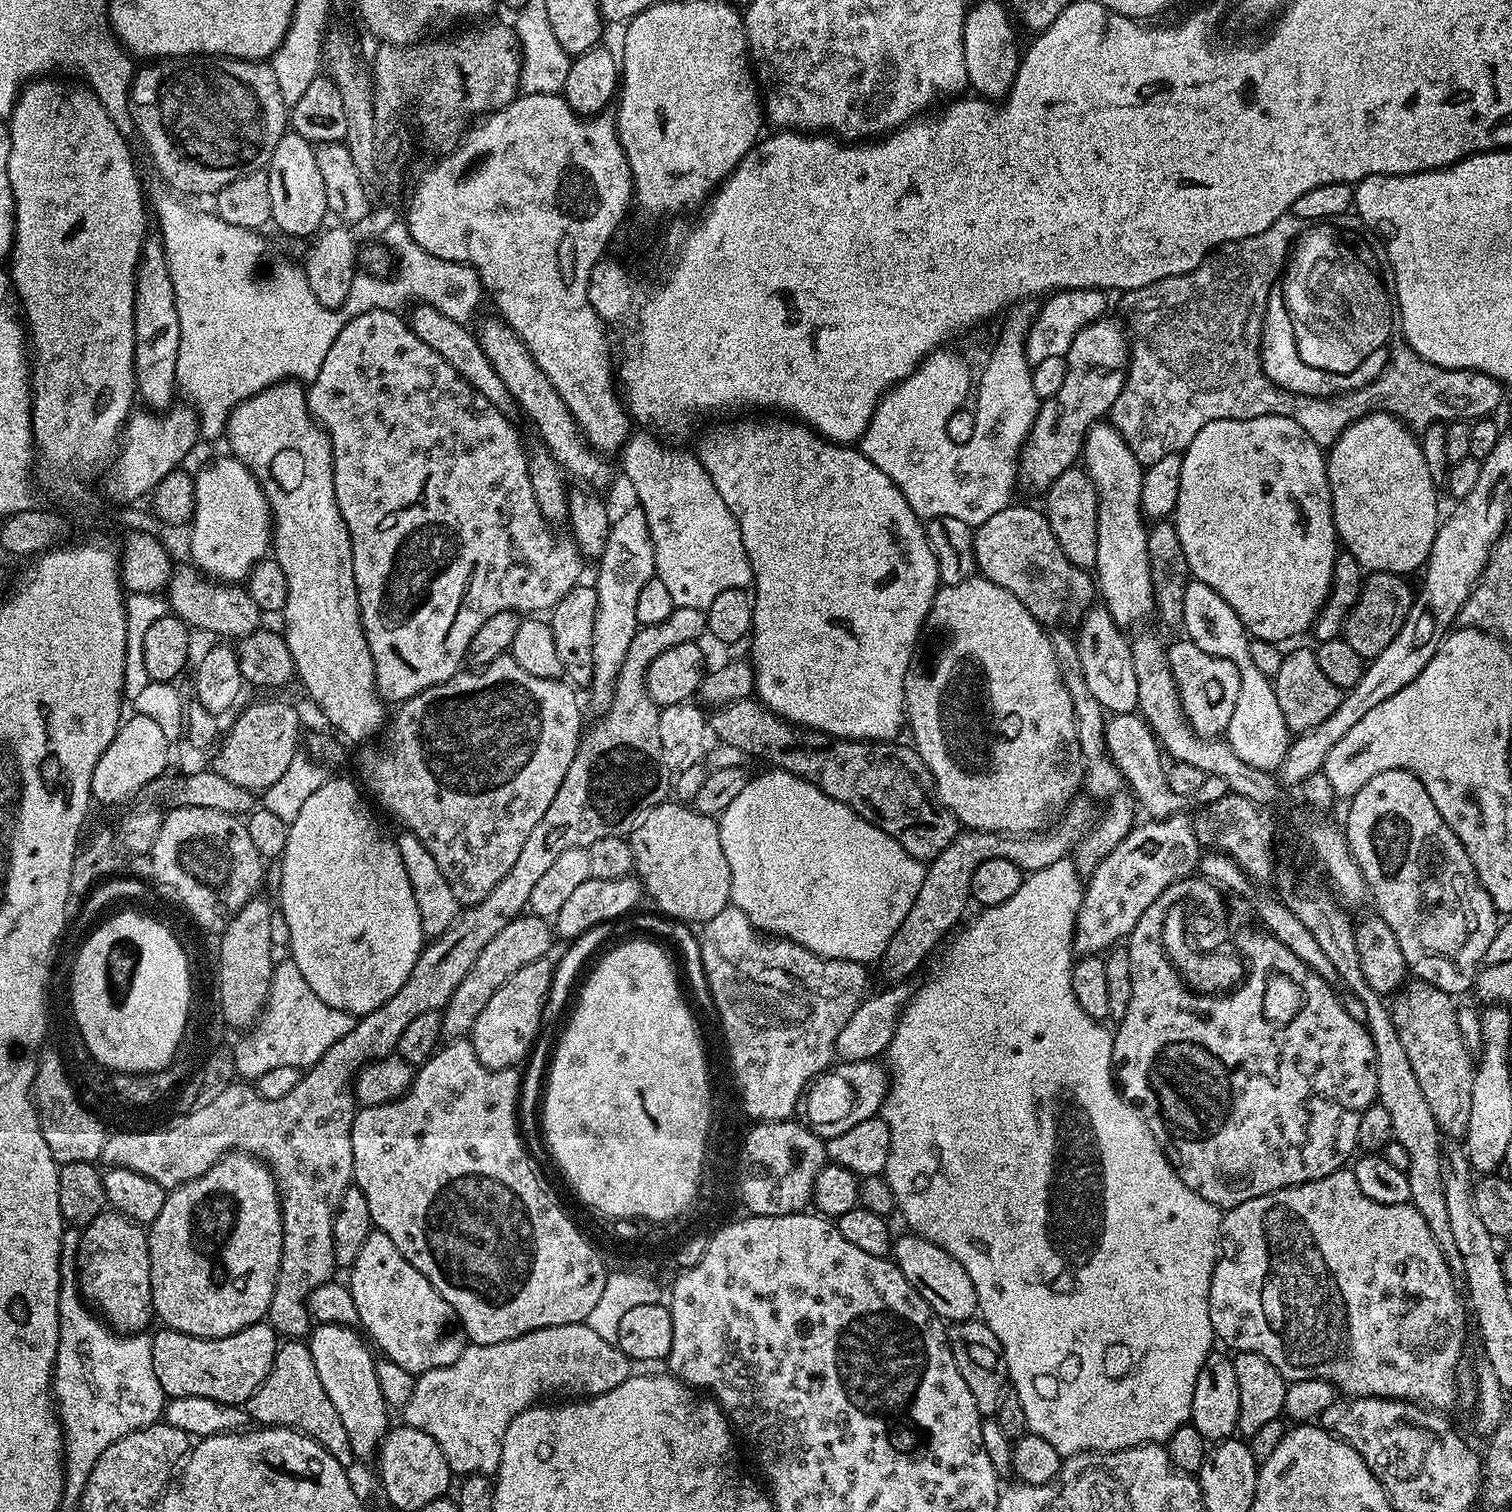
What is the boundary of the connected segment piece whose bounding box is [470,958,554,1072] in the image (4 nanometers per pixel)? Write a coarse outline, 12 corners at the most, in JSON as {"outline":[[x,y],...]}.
{"outline":[[553,961],[494,990],[470,1033],[482,1066],[527,1058],[542,1029]]}

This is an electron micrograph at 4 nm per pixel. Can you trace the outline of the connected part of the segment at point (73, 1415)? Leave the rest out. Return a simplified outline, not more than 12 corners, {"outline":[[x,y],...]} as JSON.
{"outline":[[79,1229],[59,1254],[53,1393],[65,1494],[166,1397],[147,1333],[85,1302]]}

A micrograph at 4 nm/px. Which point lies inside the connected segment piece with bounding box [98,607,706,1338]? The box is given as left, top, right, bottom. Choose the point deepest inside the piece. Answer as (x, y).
(305, 1136)

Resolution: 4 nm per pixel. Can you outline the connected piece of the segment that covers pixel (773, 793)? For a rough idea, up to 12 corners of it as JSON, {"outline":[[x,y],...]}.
{"outline":[[783,770],[718,817],[764,934],[879,961],[925,865]]}

